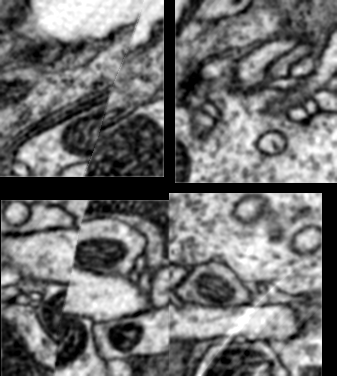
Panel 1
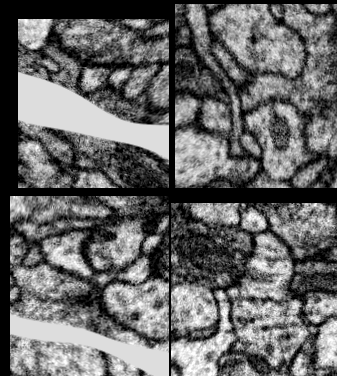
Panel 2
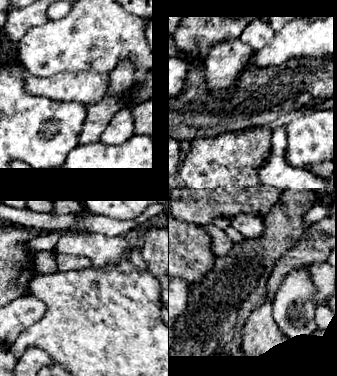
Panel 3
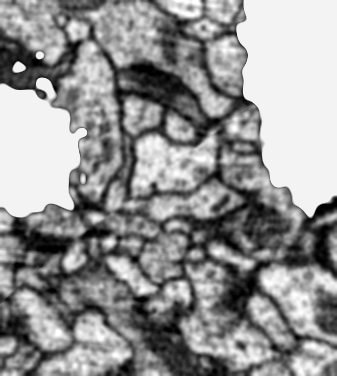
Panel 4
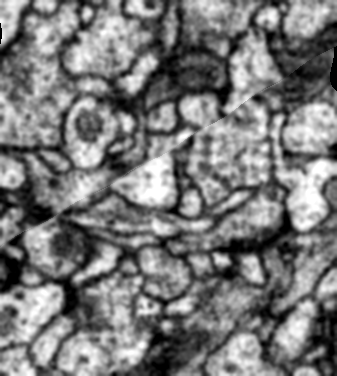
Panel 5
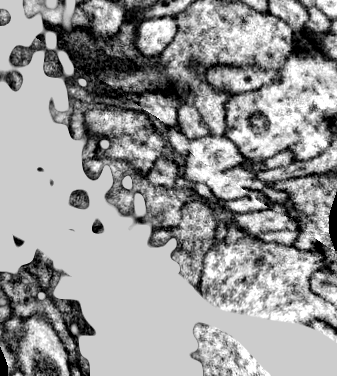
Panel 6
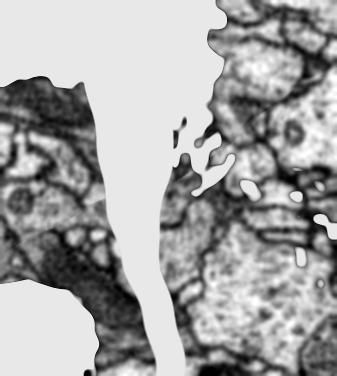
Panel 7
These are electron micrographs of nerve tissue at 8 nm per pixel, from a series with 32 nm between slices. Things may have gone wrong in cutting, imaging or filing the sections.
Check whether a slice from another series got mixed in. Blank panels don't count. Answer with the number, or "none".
1

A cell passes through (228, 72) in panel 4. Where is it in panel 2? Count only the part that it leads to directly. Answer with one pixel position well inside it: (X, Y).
(254, 38)

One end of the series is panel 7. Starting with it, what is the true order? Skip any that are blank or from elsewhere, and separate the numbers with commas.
7, 6, 3, 2, 5, 4

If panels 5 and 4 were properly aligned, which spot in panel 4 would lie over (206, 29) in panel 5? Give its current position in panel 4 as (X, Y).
(135, 41)

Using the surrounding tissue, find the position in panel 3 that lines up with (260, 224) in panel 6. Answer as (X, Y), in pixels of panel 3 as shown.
(94, 248)

